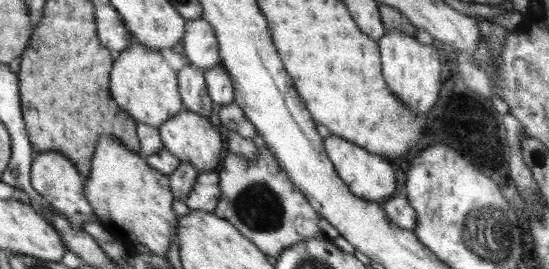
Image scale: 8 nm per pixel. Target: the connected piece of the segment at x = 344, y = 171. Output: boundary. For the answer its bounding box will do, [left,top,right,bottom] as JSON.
[324,135,395,203]

